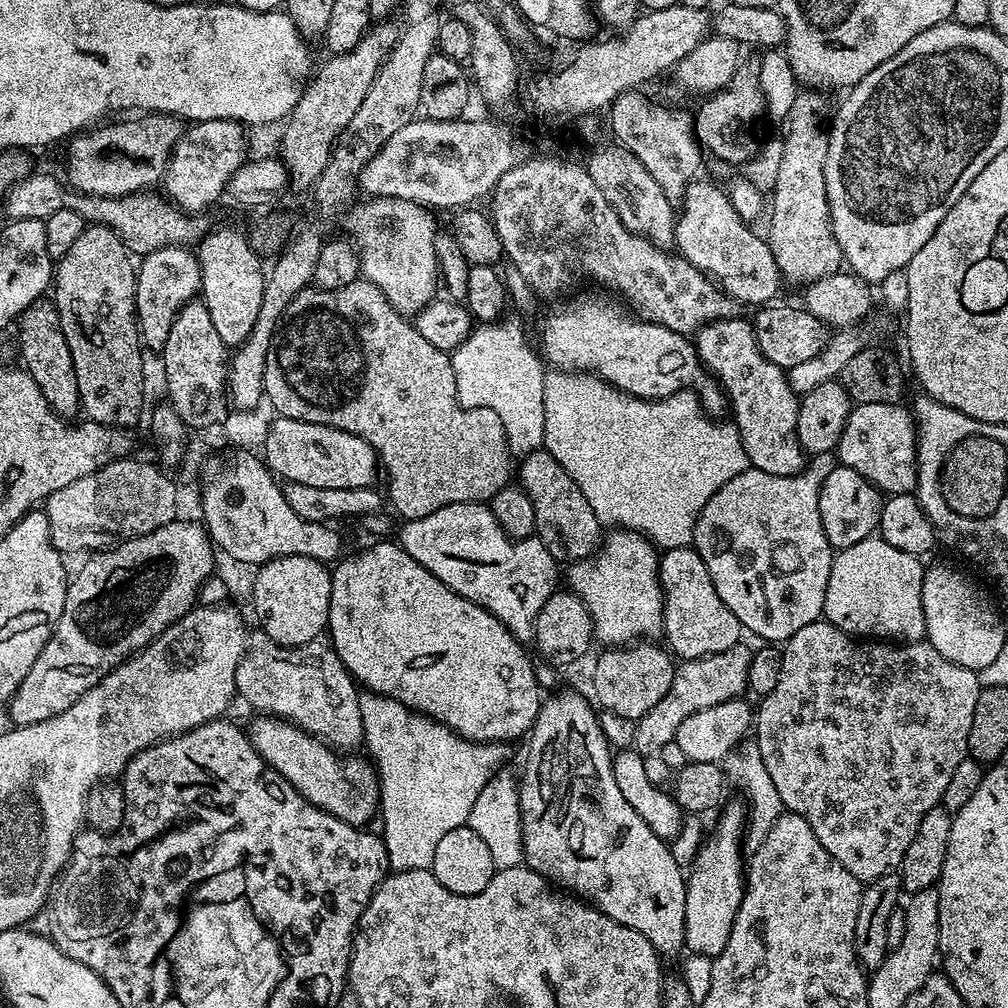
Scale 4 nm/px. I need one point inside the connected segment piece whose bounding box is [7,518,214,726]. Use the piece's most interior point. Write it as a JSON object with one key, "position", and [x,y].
{"position":[123,597]}

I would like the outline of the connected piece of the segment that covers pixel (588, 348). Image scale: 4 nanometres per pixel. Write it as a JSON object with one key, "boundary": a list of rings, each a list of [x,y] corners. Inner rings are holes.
{"boundary":[[[615,295],[575,296],[568,298],[573,300],[565,299],[563,302],[553,303],[556,305],[549,310],[548,317],[544,320],[542,356],[553,369],[595,374],[618,390],[643,400],[662,400],[675,392],[693,388],[709,416],[720,418],[723,417],[723,412],[725,415],[729,411],[728,397],[721,388],[720,381],[706,371],[696,353],[695,343],[685,333],[675,332],[661,324],[649,324],[648,321],[637,318]]]}

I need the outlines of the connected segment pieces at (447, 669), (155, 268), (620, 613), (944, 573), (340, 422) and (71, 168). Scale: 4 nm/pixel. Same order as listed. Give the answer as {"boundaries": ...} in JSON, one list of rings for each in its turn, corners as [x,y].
{"boundaries":[[[[372,542],[353,560],[341,559],[331,574],[326,632],[332,635],[330,645],[357,685],[394,698],[478,744],[527,737],[542,703],[542,689],[536,681],[534,660],[524,653],[525,645],[512,637],[497,616],[449,590],[396,542]]],[[[169,246],[148,252],[136,269],[136,322],[145,349],[163,353],[170,326],[182,306],[197,299],[200,290],[200,262],[195,251]]],[[[612,530],[603,537],[602,547],[592,556],[577,560],[567,570],[567,587],[575,592],[578,598],[590,610],[592,630],[597,641],[604,646],[623,646],[645,638],[656,638],[664,630],[664,591],[660,585],[661,553],[655,544],[641,532]]],[[[936,564],[924,574],[922,604],[926,614],[927,643],[950,658],[958,666],[966,666],[972,672],[979,672],[982,666],[990,666],[1006,642],[1004,620],[992,600],[967,576],[948,564]]],[[[357,278],[341,288],[318,288],[309,286],[293,299],[286,307],[285,314],[280,320],[276,336],[273,338],[268,355],[266,355],[266,370],[264,371],[264,395],[267,403],[272,403],[276,416],[294,418],[302,422],[314,422],[322,426],[330,426],[338,430],[346,430],[358,438],[362,438],[375,450],[382,472],[388,475],[388,496],[392,499],[391,507],[397,517],[404,520],[426,518],[426,514],[434,514],[434,510],[442,510],[444,504],[478,504],[491,501],[498,490],[509,487],[508,475],[513,475],[514,462],[510,455],[510,441],[506,438],[506,430],[502,426],[502,418],[494,414],[494,410],[485,408],[464,408],[456,397],[454,382],[454,366],[449,353],[438,346],[430,346],[422,334],[418,334],[415,323],[409,317],[396,312],[394,306],[370,281]]],[[[166,112],[133,116],[136,116],[133,120],[124,120],[121,124],[93,127],[87,134],[78,134],[67,143],[68,165],[64,172],[68,175],[69,188],[91,196],[131,196],[163,181],[168,159],[184,135],[185,121]]]]}

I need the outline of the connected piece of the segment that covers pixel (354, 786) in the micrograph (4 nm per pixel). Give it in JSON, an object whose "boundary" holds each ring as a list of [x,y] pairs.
{"boundary":[[[260,714],[247,725],[248,739],[252,741],[252,746],[260,757],[268,763],[302,798],[306,798],[314,806],[318,806],[323,812],[330,813],[334,818],[338,818],[347,824],[357,826],[367,825],[367,820],[377,815],[380,803],[380,782],[376,775],[375,767],[367,759],[355,760],[355,755],[341,754],[327,744],[317,740],[310,733],[304,732],[298,725],[292,724],[289,720],[279,719],[273,715]]]}

